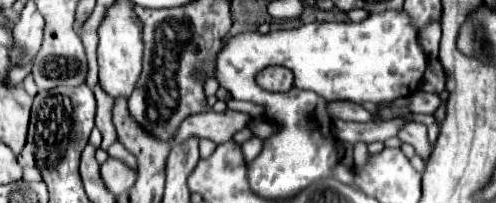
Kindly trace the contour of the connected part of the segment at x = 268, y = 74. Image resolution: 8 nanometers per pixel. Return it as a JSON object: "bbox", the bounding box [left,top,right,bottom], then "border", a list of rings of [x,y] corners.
{"bbox":[256,65,294,91],"border":[[[280,65],[274,67],[266,67],[264,71],[260,71],[256,75],[256,83],[264,89],[264,91],[288,91],[294,85],[294,75]]]}

